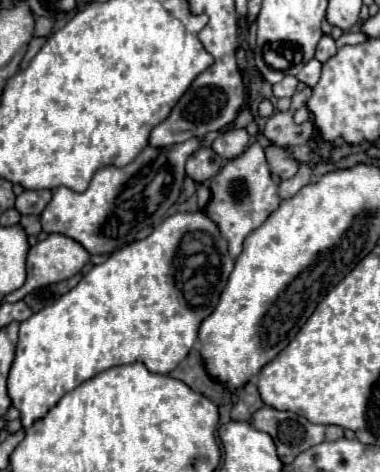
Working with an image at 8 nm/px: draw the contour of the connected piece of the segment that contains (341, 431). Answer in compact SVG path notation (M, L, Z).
M328 425L326 427L326 441L336 441L336 439L342 439L342 437L352 439L354 433L350 429L344 429L344 427L338 427L338 425Z

